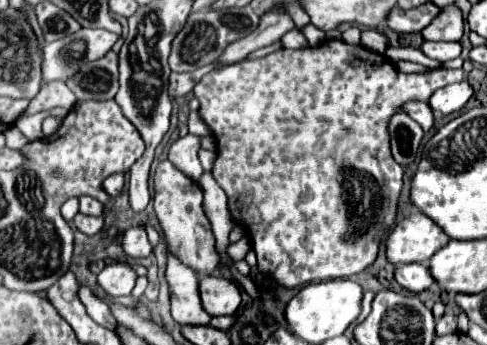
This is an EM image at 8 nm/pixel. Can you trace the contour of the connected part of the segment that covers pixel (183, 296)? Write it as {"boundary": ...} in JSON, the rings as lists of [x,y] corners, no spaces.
{"boundary":[[[168,255],[166,279],[172,295],[172,317],[180,325],[208,325],[210,315],[204,311],[200,303],[200,295],[196,291],[198,277],[196,273],[182,265],[176,257]]]}

